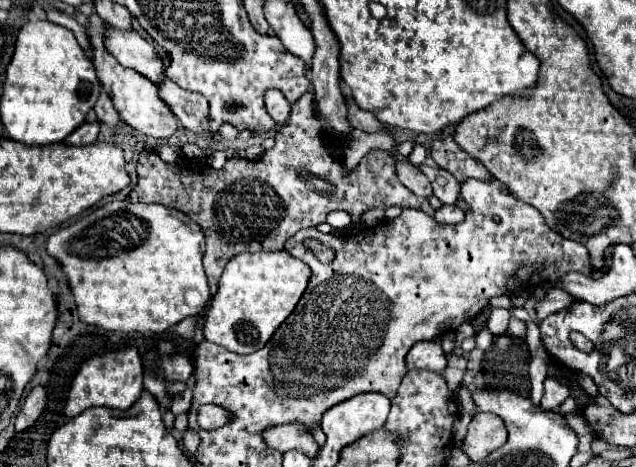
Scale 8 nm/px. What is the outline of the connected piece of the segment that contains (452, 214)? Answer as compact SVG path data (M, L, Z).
M442 205L434 217L442 223L460 223L464 221L464 211L458 205Z

